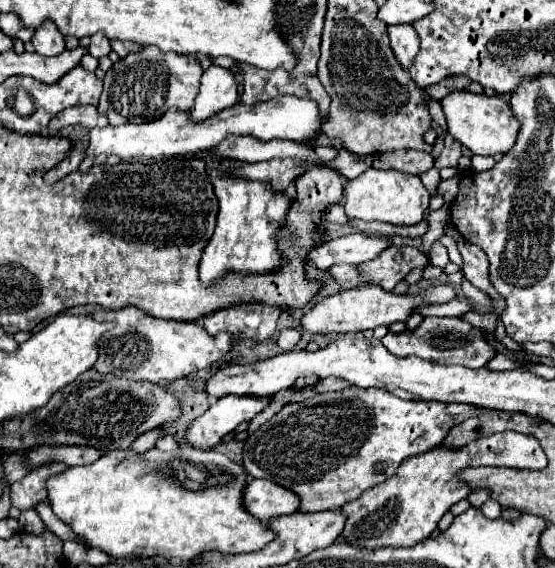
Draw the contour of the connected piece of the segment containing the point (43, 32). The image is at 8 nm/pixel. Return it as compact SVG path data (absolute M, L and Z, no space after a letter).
M44 22L40 28L36 28L32 44L40 56L58 56L60 52L66 50L64 36L60 34L56 24L52 24L52 22Z

